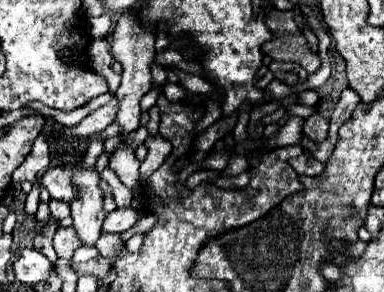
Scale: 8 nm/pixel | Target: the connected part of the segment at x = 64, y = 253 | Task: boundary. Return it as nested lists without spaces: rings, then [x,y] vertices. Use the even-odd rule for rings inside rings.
[[[59,228],[53,238],[53,248],[61,259],[71,260],[74,252],[81,246],[81,240],[75,232],[75,228]]]

